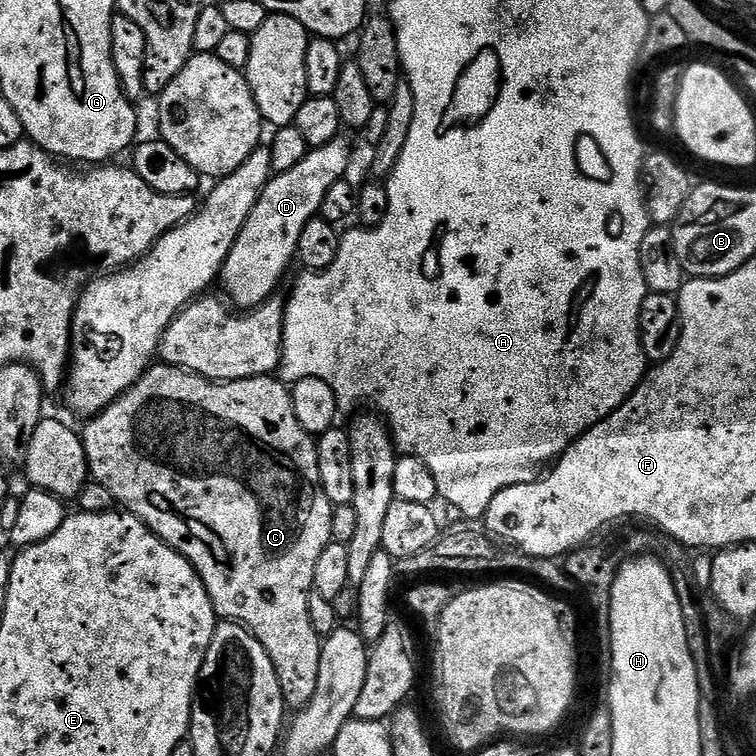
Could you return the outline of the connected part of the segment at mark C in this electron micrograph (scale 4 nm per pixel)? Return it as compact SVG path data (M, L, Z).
M153 366L129 392L119 396L109 408L105 408L99 416L91 417L85 424L88 425L82 428L82 439L91 479L106 486L106 490L114 494L117 505L123 511L139 518L154 535L166 542L166 546L187 558L204 583L217 617L233 624L242 624L251 632L276 667L285 705L292 710L303 709L310 698L314 698L314 686L318 686L318 662L322 643L322 637L314 634L314 628L310 626L308 593L312 591L314 566L318 563L318 557L332 543L334 505L328 501L320 485L316 440L306 430L302 430L298 418L294 418L289 385L275 375L221 382L197 376L183 368Z

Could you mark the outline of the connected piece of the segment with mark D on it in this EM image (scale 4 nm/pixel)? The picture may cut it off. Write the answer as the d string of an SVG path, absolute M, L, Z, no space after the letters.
M337 138L326 142L326 146L308 150L292 170L275 174L269 180L254 210L250 210L250 218L246 218L246 226L242 226L242 234L238 234L224 269L220 271L219 287L224 287L223 295L237 309L257 308L277 295L280 279L296 260L298 237L302 235L306 222L319 213L322 198L326 198L330 186L349 175L348 163L351 160L351 146L344 138Z

